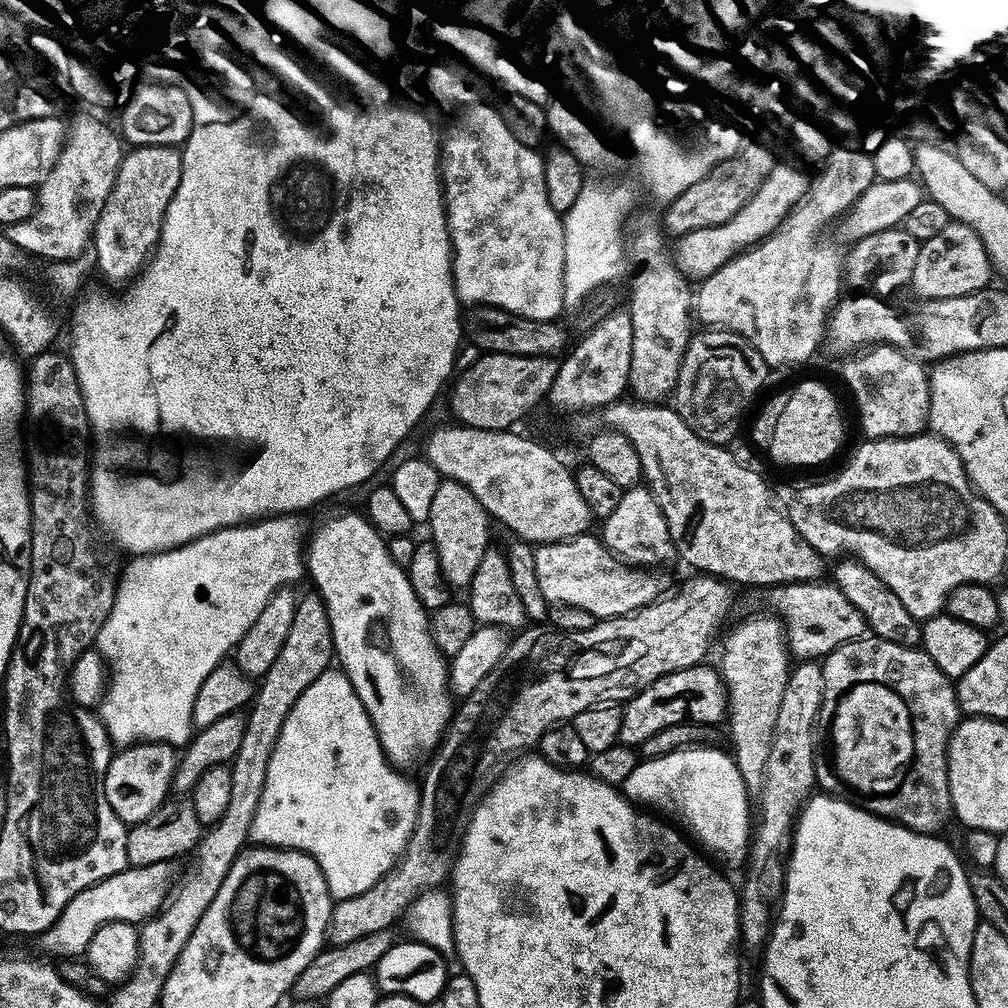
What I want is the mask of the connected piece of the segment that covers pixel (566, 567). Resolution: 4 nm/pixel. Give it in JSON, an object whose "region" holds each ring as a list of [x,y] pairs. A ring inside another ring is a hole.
{"region":[[[579,536],[566,544],[545,544],[535,549],[538,583],[549,605],[578,606],[578,610],[586,610],[601,621],[631,616],[661,599],[656,574],[617,560],[603,539],[594,537]]]}

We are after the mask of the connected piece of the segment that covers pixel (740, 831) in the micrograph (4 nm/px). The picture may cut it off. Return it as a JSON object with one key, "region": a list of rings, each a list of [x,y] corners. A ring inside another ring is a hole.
{"region":[[[697,746],[683,748],[681,752],[675,752],[666,758],[641,763],[640,767],[634,770],[634,774],[630,774],[628,781],[622,785],[622,791],[641,809],[653,808],[656,811],[653,813],[675,822],[681,829],[689,828],[693,836],[691,839],[701,849],[709,848],[713,852],[711,855],[725,869],[740,867],[743,869],[749,863],[750,845],[754,839],[754,808],[753,805],[752,808],[748,805],[750,793],[746,782],[742,782],[742,774],[738,770],[735,759],[727,751],[725,752],[720,749],[720,746]]]}

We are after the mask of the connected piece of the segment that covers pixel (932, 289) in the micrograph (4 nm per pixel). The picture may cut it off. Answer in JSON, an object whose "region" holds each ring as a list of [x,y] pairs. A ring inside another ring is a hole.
{"region":[[[952,222],[938,238],[930,238],[930,242],[921,244],[918,270],[914,270],[910,288],[917,292],[920,300],[945,300],[983,292],[991,285],[988,284],[991,280],[994,280],[992,263],[982,238],[965,224]]]}

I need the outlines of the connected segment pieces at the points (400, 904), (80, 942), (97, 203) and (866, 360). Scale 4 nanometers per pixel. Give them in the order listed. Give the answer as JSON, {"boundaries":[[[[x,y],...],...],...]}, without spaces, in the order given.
{"boundaries":[[[[445,737],[445,741],[428,768],[424,784],[422,783],[421,787],[418,822],[403,859],[391,874],[385,876],[382,882],[375,884],[366,894],[339,901],[333,907],[331,926],[328,929],[328,940],[333,947],[350,945],[352,942],[370,935],[387,933],[388,928],[399,919],[400,921],[403,919],[417,897],[427,891],[439,889],[449,881],[455,863],[451,855],[441,855],[437,852],[434,836],[436,834],[436,816],[438,820],[438,797],[448,767],[455,755],[455,744],[452,737]]],[[[159,864],[145,868],[128,867],[125,872],[109,880],[95,884],[90,890],[78,894],[70,906],[58,918],[58,922],[42,937],[44,948],[52,956],[61,956],[68,960],[71,956],[83,957],[88,951],[90,942],[94,942],[94,934],[102,930],[102,926],[111,924],[143,925],[160,915],[170,899],[174,888],[172,880],[172,864]]],[[[90,114],[80,115],[70,124],[63,156],[38,189],[38,207],[35,214],[26,222],[7,229],[9,240],[29,255],[36,258],[40,256],[54,264],[68,264],[80,257],[87,247],[91,247],[105,206],[117,184],[118,172],[126,155],[125,147],[123,149],[122,146],[124,147],[123,141],[117,131],[115,134],[100,119]]],[[[875,345],[849,357],[843,364],[844,378],[854,394],[867,439],[908,439],[927,431],[931,421],[932,390],[925,365],[888,345]]]]}

